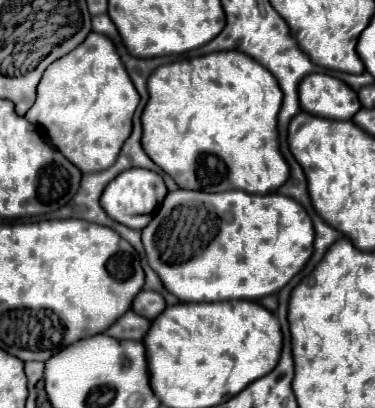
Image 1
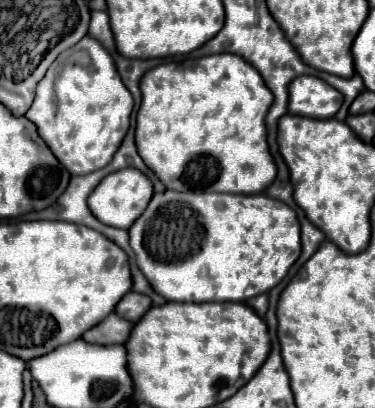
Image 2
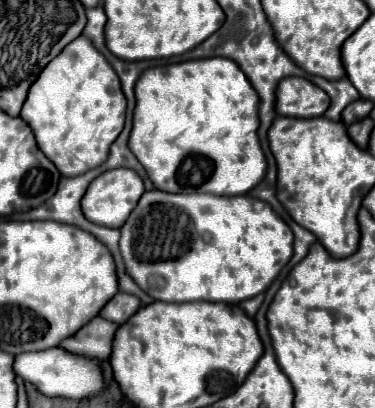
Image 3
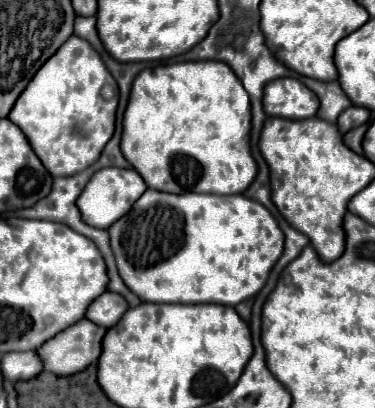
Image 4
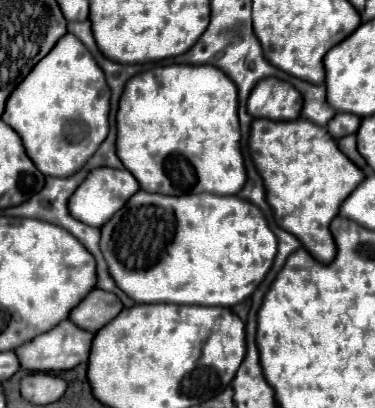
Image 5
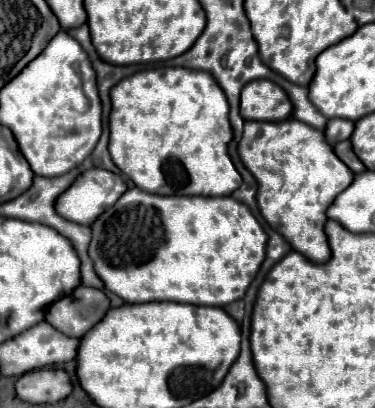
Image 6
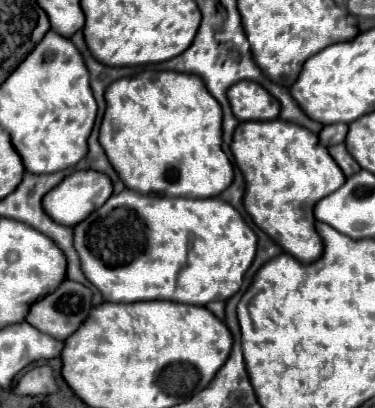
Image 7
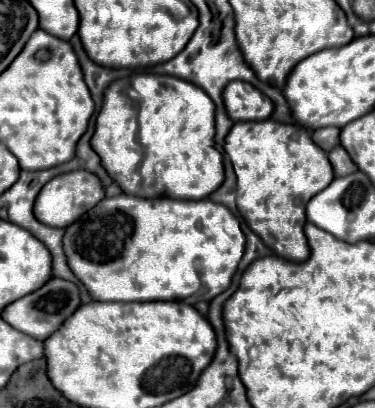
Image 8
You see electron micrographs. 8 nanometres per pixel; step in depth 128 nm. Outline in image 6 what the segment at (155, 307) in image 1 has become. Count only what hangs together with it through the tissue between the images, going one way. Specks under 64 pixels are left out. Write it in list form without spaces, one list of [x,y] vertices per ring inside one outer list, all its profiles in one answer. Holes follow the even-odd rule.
[[[78,286],[70,296],[56,300],[46,322],[72,338],[82,338],[94,324],[106,316],[110,310],[110,300],[102,290]]]

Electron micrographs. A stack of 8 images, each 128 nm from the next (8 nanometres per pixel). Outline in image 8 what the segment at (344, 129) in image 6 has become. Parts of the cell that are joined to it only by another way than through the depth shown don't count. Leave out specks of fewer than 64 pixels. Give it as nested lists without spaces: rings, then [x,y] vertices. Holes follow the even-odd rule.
[[[320,128],[314,130],[312,140],[326,152],[330,152],[334,146],[340,144],[340,128]]]

